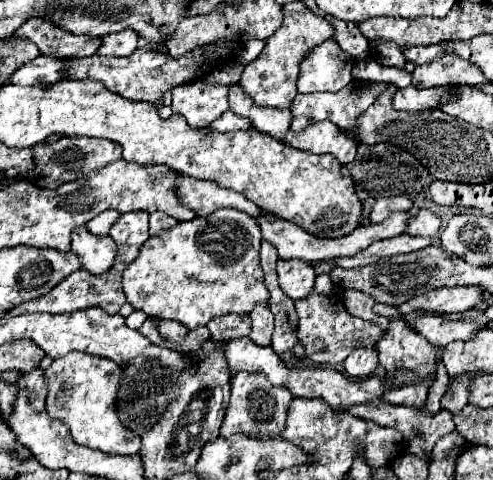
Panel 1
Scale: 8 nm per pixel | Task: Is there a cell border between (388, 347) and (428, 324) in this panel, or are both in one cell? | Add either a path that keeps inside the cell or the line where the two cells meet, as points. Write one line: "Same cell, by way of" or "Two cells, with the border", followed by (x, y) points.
Two cells, with the border (407, 322), (407, 325), (410, 328), (413, 328), (417, 333), (419, 333), (419, 335), (425, 337), (425, 339), (429, 341), (431, 345), (438, 347)

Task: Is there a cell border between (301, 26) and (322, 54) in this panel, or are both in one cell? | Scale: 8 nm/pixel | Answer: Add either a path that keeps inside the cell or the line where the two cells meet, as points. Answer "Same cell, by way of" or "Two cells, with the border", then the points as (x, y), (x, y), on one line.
Two cells, with the border (298, 93), (297, 79), (299, 78), (302, 60), (317, 45), (321, 45), (322, 42), (329, 39), (334, 39)

